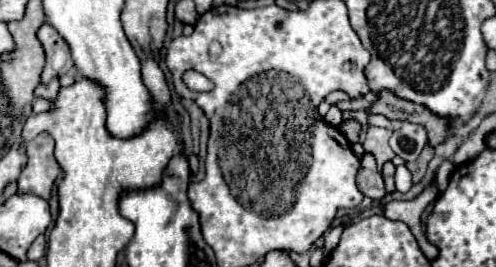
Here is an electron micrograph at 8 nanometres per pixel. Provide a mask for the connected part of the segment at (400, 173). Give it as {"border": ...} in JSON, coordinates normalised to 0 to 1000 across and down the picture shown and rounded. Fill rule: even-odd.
{"border":[[[800,622],[796,689],[800,689],[800,712],[804,712],[804,719],[821,719],[821,712],[833,697],[833,682],[829,682],[829,644],[821,637],[821,622]]]}

